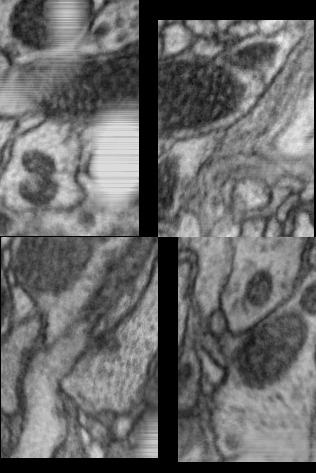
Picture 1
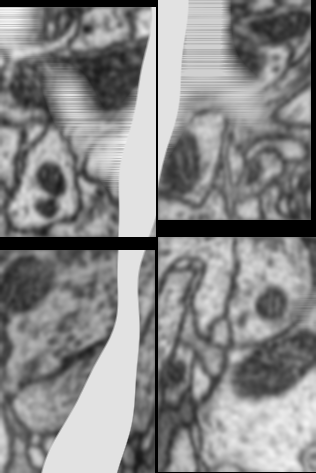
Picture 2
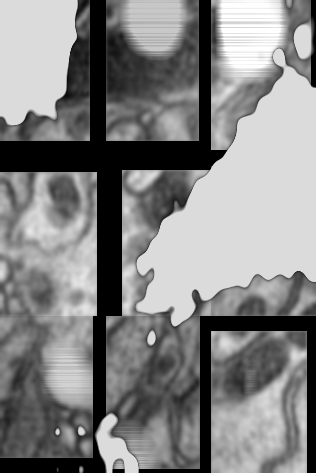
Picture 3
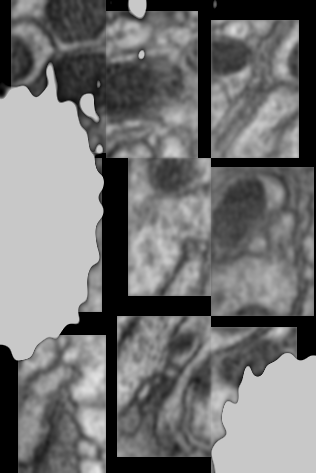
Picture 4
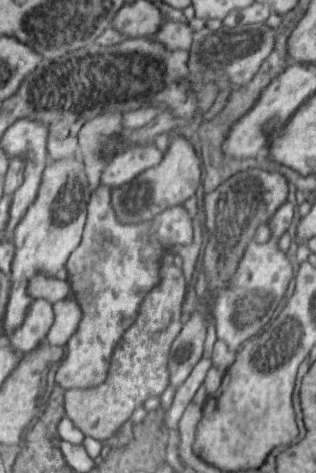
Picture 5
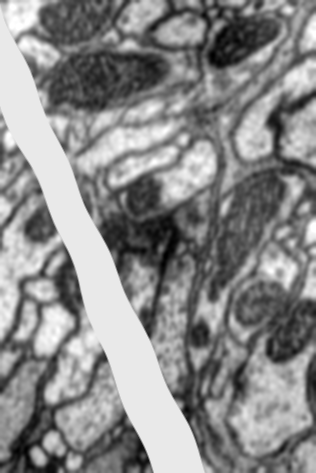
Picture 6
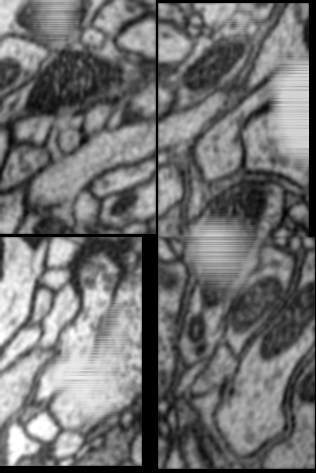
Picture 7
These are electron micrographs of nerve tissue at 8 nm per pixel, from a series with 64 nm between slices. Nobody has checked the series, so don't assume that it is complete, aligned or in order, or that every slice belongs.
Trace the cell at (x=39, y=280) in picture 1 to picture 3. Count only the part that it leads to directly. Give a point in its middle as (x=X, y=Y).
(x=86, y=303)

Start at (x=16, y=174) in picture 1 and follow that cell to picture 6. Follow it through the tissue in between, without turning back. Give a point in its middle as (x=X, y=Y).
(x=38, y=227)

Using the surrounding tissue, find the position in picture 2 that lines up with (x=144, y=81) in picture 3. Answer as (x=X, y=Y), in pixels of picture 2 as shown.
(x=126, y=98)

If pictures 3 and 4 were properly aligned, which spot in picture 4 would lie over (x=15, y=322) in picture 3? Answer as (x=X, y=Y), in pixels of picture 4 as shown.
(x=40, y=360)

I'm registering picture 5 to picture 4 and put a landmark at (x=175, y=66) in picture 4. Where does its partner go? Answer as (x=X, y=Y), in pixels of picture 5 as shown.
(x=184, y=62)

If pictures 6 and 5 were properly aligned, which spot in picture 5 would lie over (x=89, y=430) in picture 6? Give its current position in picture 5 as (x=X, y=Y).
(x=110, y=418)

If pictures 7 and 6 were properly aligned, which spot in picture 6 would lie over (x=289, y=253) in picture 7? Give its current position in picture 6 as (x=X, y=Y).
(x=292, y=260)

